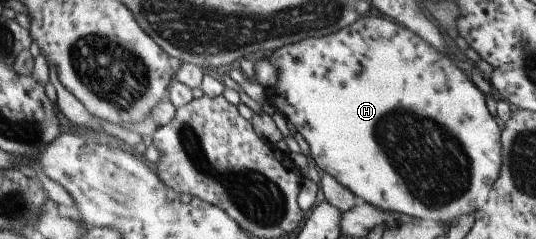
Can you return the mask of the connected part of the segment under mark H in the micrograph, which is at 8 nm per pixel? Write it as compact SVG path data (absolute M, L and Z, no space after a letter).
M382 17L358 18L354 23L343 27L336 33L329 33L320 37L308 37L296 43L282 45L274 49L266 61L278 69L278 79L272 87L265 89L264 99L274 109L280 113L284 119L290 121L296 133L308 145L310 157L314 160L315 168L322 174L328 174L334 181L338 181L342 187L346 187L357 200L363 200L373 207L384 212L393 212L402 216L412 217L428 223L444 223L450 221L452 217L473 214L476 209L484 207L490 187L500 173L500 130L494 118L490 115L486 107L486 95L484 95L472 82L469 74L456 67L448 57L442 53L436 53L432 47L426 47L418 37L410 35L410 31L402 29L390 19Z

